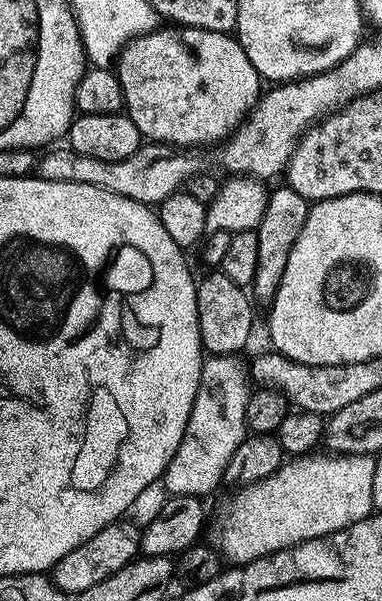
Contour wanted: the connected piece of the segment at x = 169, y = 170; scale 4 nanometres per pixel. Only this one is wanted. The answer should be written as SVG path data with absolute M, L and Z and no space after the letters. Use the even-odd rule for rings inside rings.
M155 142L145 143L134 154L130 154L130 158L122 158L122 162L102 162L98 158L86 158L86 154L78 154L71 146L60 147L45 151L45 156L41 155L37 159L34 172L39 179L50 182L82 182L86 186L98 186L102 190L122 194L126 198L137 200L139 204L159 206L170 194L181 191L190 173L188 160L184 157L187 155L177 154L171 147Z

